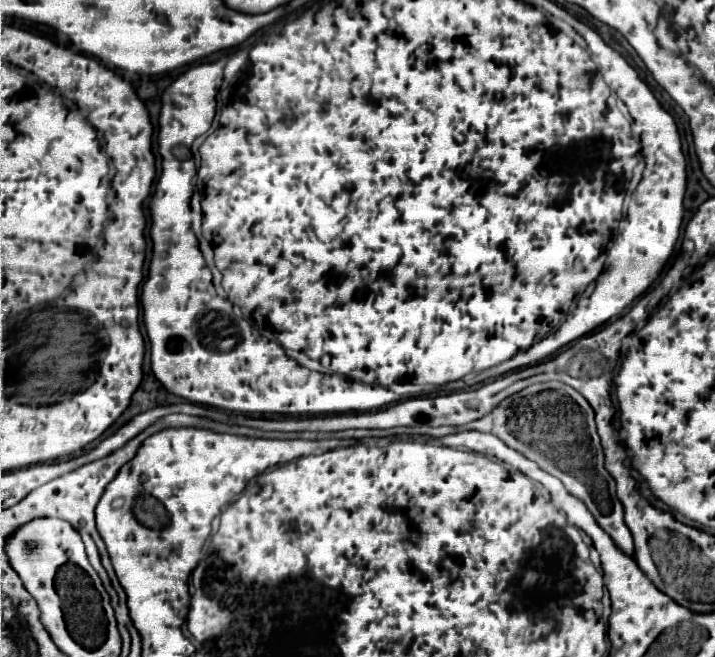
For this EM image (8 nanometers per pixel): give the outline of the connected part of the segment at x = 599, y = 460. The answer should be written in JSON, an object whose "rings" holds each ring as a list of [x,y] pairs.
{"rings":[[[559,381],[537,383],[505,399],[499,407],[495,407],[489,415],[485,415],[485,419],[479,419],[477,423],[467,423],[465,427],[439,429],[433,429],[430,425],[396,427],[387,429],[387,435],[390,438],[405,434],[440,438],[451,433],[461,433],[465,429],[493,433],[509,447],[533,459],[541,469],[561,479],[565,489],[585,503],[595,521],[601,525],[605,533],[611,535],[617,547],[633,557],[633,539],[631,531],[623,521],[623,505],[615,495],[615,479],[609,475],[609,471],[605,471],[605,455],[595,427],[595,413],[581,393]]]}

